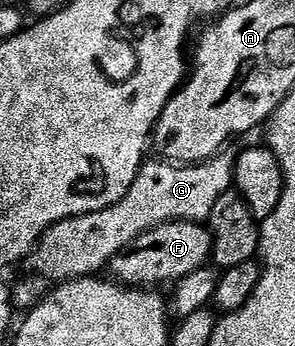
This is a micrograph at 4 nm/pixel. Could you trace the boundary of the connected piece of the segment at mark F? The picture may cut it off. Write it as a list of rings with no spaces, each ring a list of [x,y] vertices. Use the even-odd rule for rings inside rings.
[[[203,221],[163,222],[161,226],[138,236],[110,261],[115,281],[137,288],[160,288],[163,282],[175,284],[195,270],[205,269],[213,257],[213,233]]]

